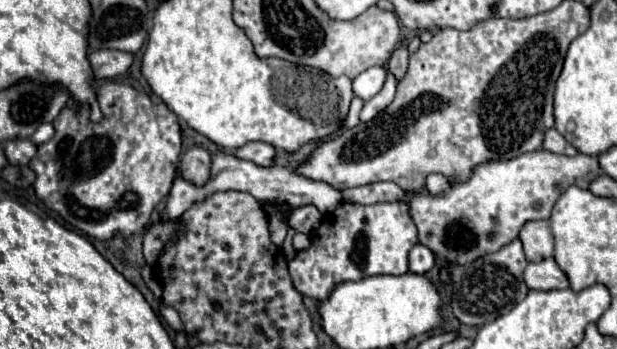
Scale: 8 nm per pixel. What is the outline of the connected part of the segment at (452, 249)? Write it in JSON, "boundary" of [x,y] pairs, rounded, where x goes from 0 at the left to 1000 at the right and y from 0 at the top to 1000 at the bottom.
{"boundary":[[[877,424],[828,458],[776,470],[760,521],[734,527],[731,544],[712,567],[676,550],[663,579],[666,625],[679,653],[682,699],[699,711],[718,751],[750,762],[825,699],[838,682],[851,636],[887,630],[896,585],[925,527],[955,539],[971,504],[974,476],[968,476],[968,447],[938,436],[925,453]]]}

